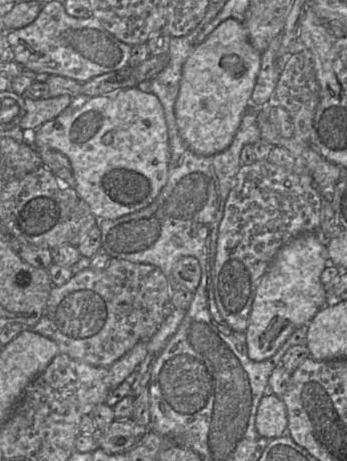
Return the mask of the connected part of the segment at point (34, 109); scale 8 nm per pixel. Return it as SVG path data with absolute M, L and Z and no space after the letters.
M61 95L46 99L32 99L24 97L25 115L21 120L20 127L26 129L38 129L44 123L55 119L71 103L72 97Z

